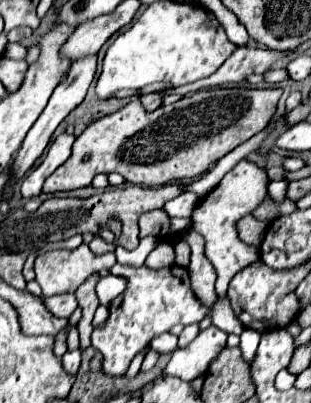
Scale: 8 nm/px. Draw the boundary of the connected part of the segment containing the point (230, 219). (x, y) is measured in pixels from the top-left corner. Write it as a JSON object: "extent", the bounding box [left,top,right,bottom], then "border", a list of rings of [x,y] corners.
{"extent":[193,160,269,298],"border":[[[241,160],[233,170],[229,170],[223,180],[209,192],[205,194],[205,198],[195,206],[193,210],[193,226],[195,232],[199,232],[205,238],[205,256],[211,260],[211,264],[217,270],[217,296],[225,298],[227,296],[227,286],[229,280],[245,266],[249,266],[251,262],[255,262],[259,258],[259,248],[255,246],[247,246],[241,242],[239,238],[239,230],[237,230],[237,222],[243,216],[249,216],[267,196],[267,186],[269,186],[269,176],[267,170],[263,166],[257,166],[251,160]]]}

